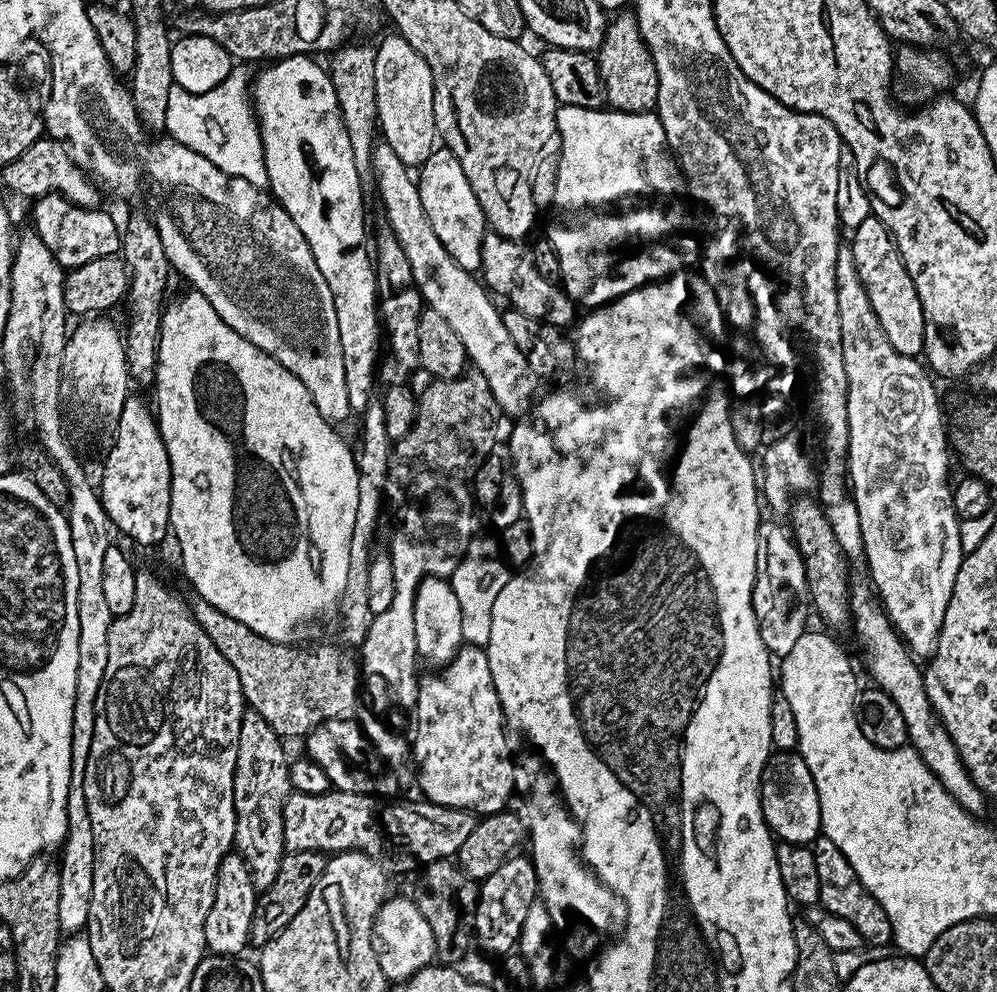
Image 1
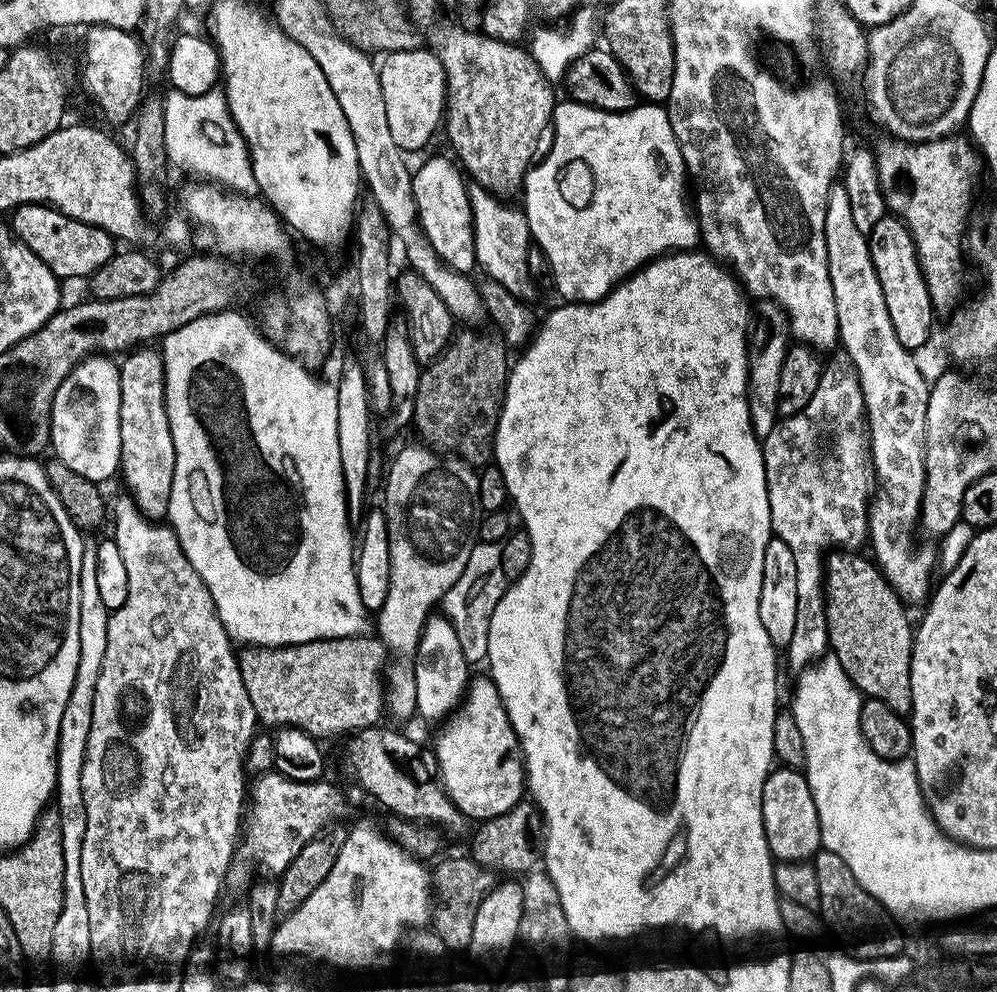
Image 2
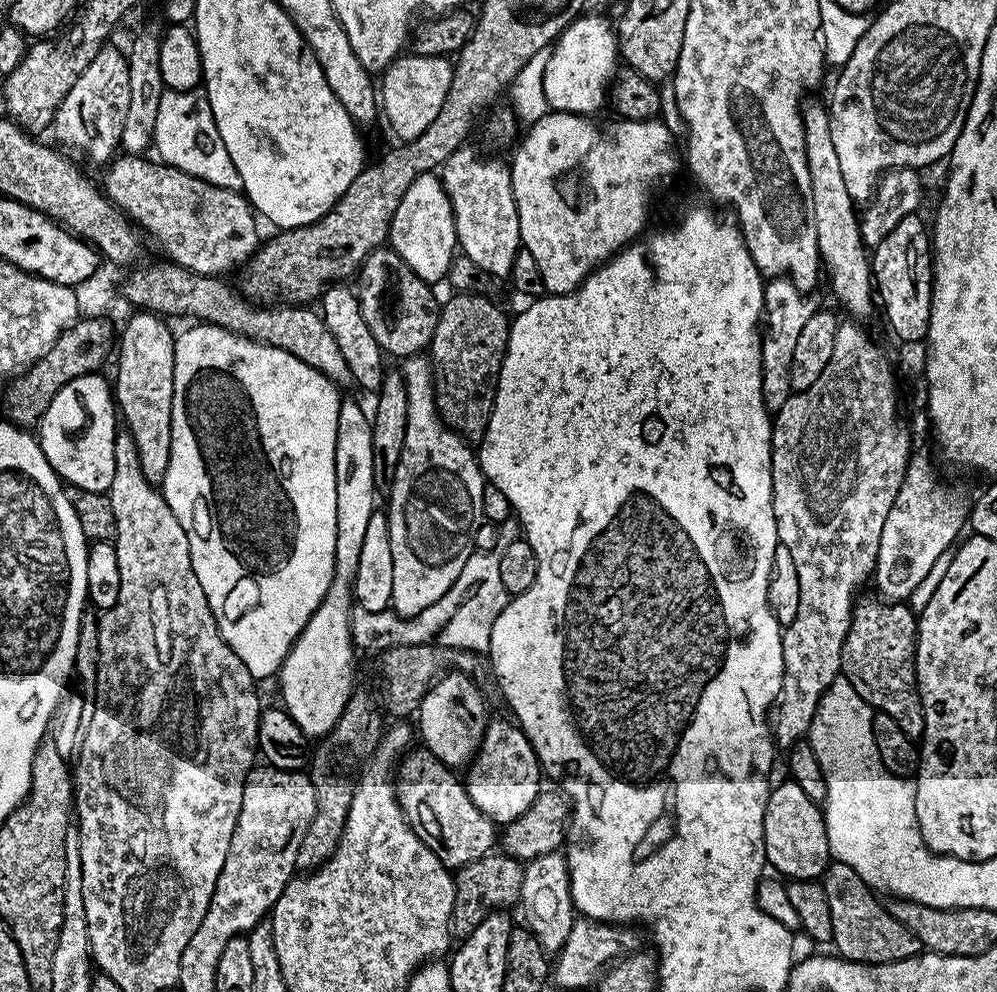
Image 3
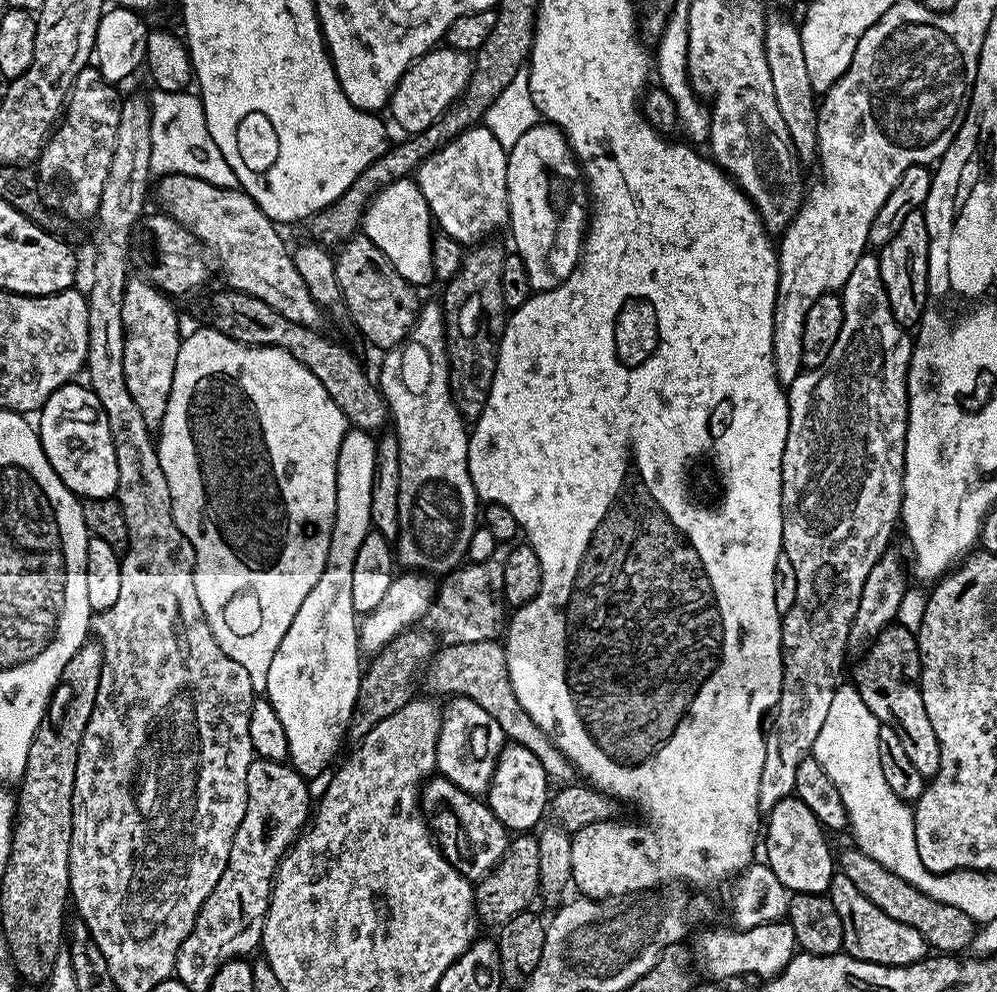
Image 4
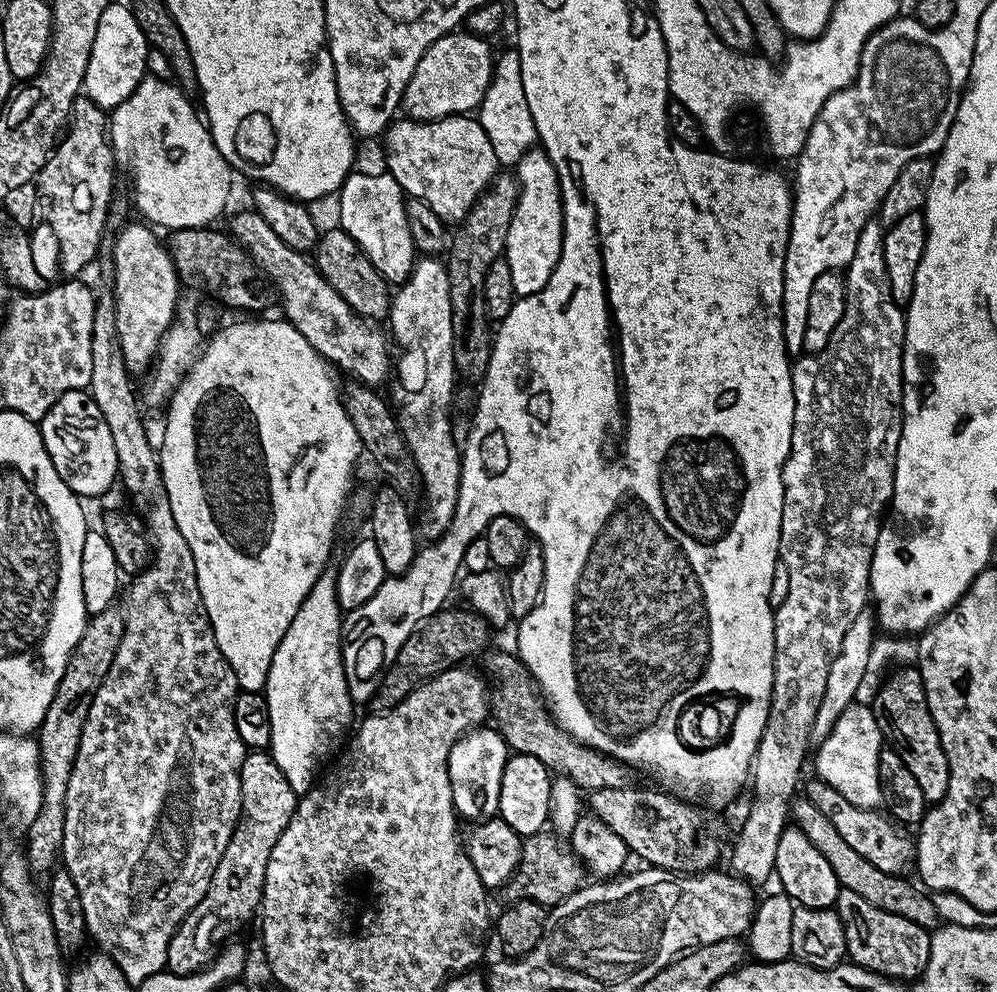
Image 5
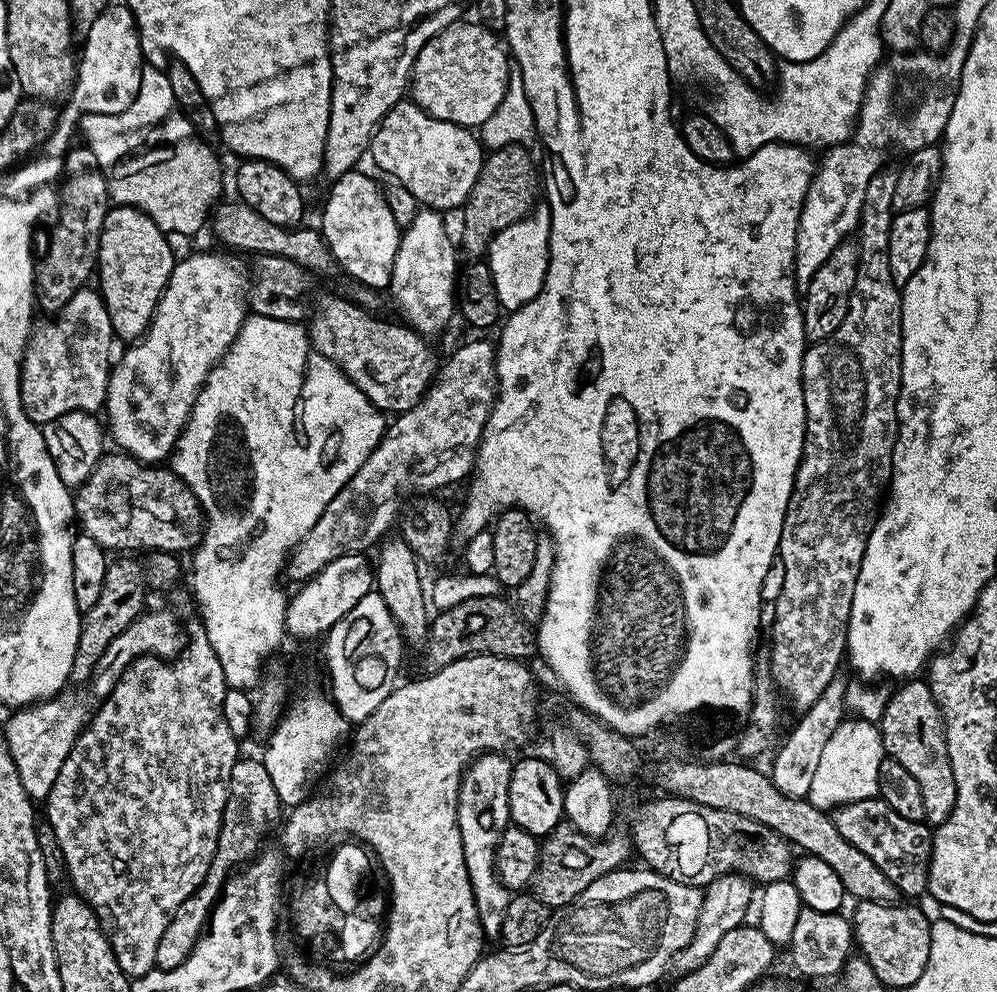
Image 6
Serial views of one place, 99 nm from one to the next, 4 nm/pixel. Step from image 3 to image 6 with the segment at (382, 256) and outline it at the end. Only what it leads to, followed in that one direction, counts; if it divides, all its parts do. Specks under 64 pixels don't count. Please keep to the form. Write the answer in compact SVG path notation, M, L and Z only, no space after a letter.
M233 198L229 204L220 202L215 205L210 216L210 228L212 232L228 248L238 248L248 252L247 254L263 254L266 256L281 256L287 260L298 262L309 274L324 272L328 267L333 267L332 252L324 241L323 235L312 228L297 226L295 228L283 228L267 218L262 218L258 210L246 206L239 199Z

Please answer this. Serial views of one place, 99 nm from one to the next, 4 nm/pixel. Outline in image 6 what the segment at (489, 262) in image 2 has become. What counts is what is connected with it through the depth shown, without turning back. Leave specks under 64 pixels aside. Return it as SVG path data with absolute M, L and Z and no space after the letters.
M408 98L385 114L380 127L372 133L370 145L370 160L372 156L381 173L398 178L421 205L432 210L459 209L468 201L485 155L486 149L473 129L434 118Z

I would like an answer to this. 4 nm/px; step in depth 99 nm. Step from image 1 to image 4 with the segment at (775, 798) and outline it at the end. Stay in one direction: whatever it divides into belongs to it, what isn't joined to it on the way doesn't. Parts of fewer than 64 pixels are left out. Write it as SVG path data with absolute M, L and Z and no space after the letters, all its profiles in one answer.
M795 795L782 798L782 802L766 813L766 823L762 828L763 859L789 893L827 893L834 875L834 852L828 849L828 840L824 836L828 837L825 827L810 812L810 807Z

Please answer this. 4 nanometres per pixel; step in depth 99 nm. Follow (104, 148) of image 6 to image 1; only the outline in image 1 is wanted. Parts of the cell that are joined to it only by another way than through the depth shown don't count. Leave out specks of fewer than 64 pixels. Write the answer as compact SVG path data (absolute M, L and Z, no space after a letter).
M244 66L233 67L232 72L220 85L206 93L188 93L173 86L170 102L166 102L164 127L171 139L190 146L202 158L210 158L218 170L227 176L246 178L254 184L267 185L268 170L264 160L264 142L260 136L260 125L250 99L250 76Z

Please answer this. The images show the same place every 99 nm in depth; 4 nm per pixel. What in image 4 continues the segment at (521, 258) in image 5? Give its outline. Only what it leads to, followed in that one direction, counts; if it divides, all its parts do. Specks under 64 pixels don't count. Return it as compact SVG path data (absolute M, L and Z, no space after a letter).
M536 123L507 154L508 224L516 243L514 252L526 266L533 293L549 292L566 282L580 261L590 219L586 184L568 139L553 124Z

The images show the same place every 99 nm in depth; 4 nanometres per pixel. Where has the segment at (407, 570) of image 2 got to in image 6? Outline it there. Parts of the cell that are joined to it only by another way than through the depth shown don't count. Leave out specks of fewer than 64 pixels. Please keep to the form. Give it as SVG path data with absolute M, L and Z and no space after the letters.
M421 210L416 213L414 222L401 231L390 285L390 293L404 315L403 323L425 338L438 335L458 308L457 245L440 216L443 215L436 210Z

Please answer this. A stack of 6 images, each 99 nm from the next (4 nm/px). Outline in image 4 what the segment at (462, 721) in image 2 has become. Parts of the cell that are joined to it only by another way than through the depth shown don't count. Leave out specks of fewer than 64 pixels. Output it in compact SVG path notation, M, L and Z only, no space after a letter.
M508 742L496 760L496 769L486 793L486 803L505 828L516 834L524 834L532 830L532 827L535 829L545 819L544 812L546 816L550 804L548 787L550 781L546 770L542 770L542 762L538 762L538 758L534 758L526 746Z

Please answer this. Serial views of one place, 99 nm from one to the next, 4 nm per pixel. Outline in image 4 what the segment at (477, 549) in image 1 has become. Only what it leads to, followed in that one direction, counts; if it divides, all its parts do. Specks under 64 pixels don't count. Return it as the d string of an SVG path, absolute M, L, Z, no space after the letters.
M493 558L468 562L447 573L435 589L432 605L422 619L423 627L444 644L497 639L506 628L506 605L502 599L503 565L503 559Z

